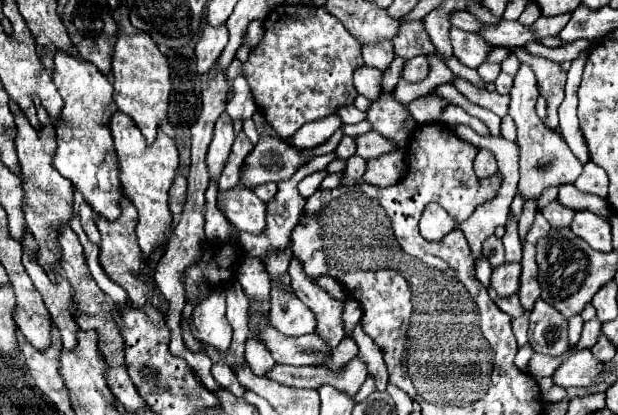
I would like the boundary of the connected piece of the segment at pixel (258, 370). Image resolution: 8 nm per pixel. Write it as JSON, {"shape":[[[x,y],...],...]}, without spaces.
{"shape":[[[251,336],[247,340],[247,348],[245,348],[245,360],[249,362],[253,374],[257,376],[265,376],[267,370],[271,370],[275,366],[273,356],[269,354],[269,350],[265,348],[263,342],[259,342],[255,336]]]}

